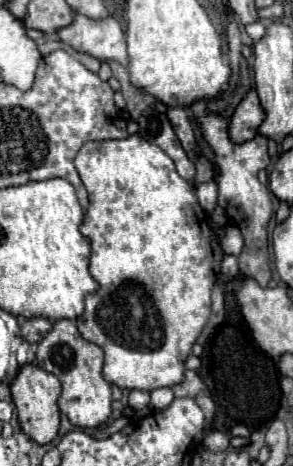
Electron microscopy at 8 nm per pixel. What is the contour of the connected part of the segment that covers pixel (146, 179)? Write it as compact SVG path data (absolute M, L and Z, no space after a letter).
M132 134L124 140L94 140L94 142L86 142L76 160L74 160L74 166L88 190L88 196L90 196L90 206L86 210L86 218L80 226L80 232L82 236L86 236L86 240L90 242L90 266L88 266L88 272L92 274L92 278L100 284L98 292L86 296L86 310L80 318L76 318L76 324L78 324L78 330L80 334L98 344L102 350L104 350L104 370L102 370L102 376L110 382L110 384L116 384L118 388L126 388L126 390L156 390L156 388L162 388L162 386L176 386L184 380L184 362L186 358L192 354L192 346L196 344L196 338L200 336L202 328L206 326L208 318L210 318L210 294L212 294L212 286L214 282L218 280L218 274L220 274L220 262L224 258L224 252L220 248L220 242L216 238L214 232L210 232L210 226L208 226L208 220L206 220L206 214L204 210L200 208L198 204L198 198L194 194L194 188L178 176L176 168L174 168L174 162L162 152L162 148L158 148L156 144L150 144L148 140L140 138L138 134Z

